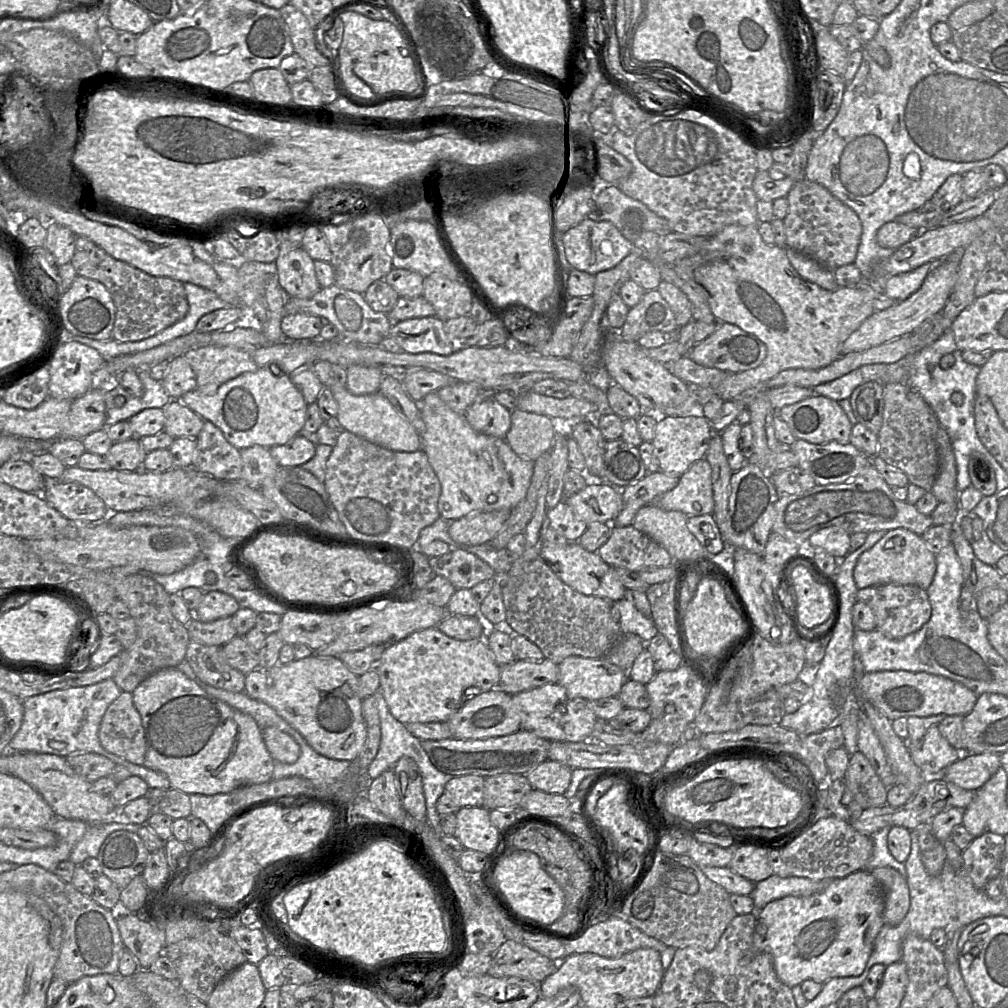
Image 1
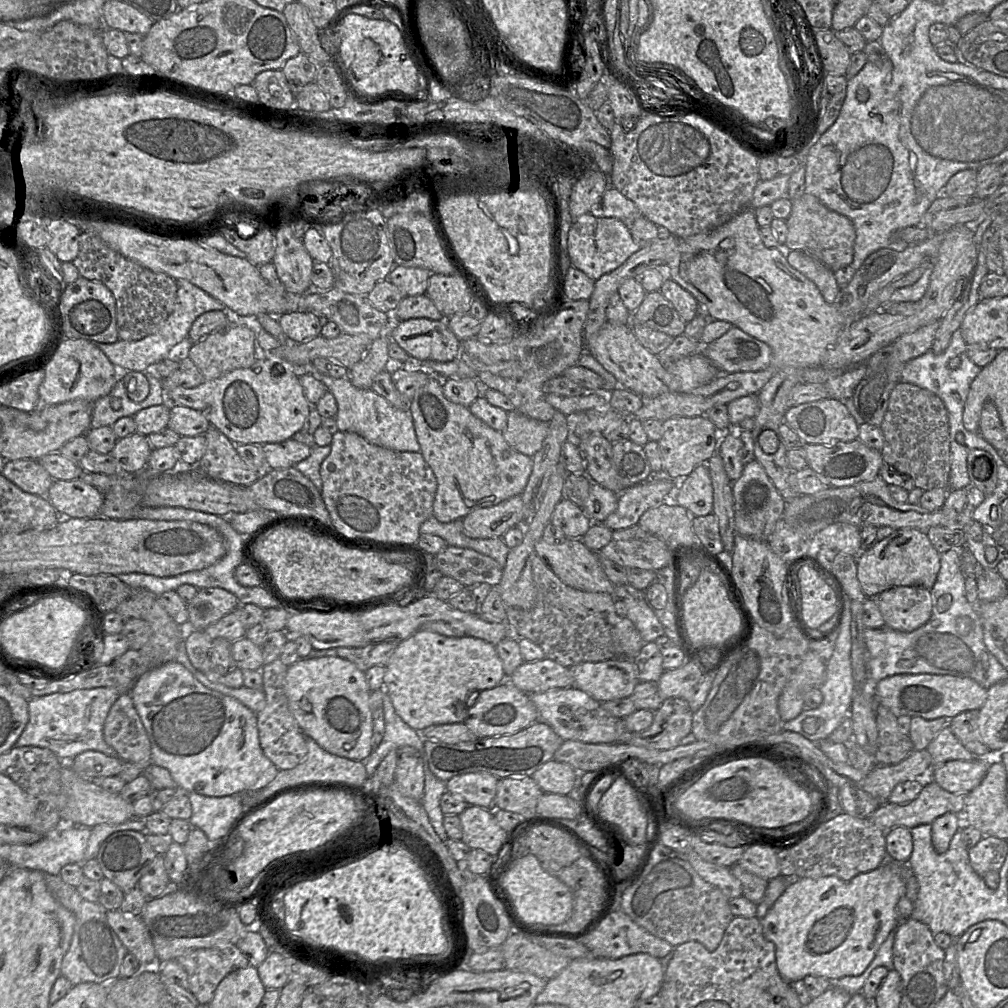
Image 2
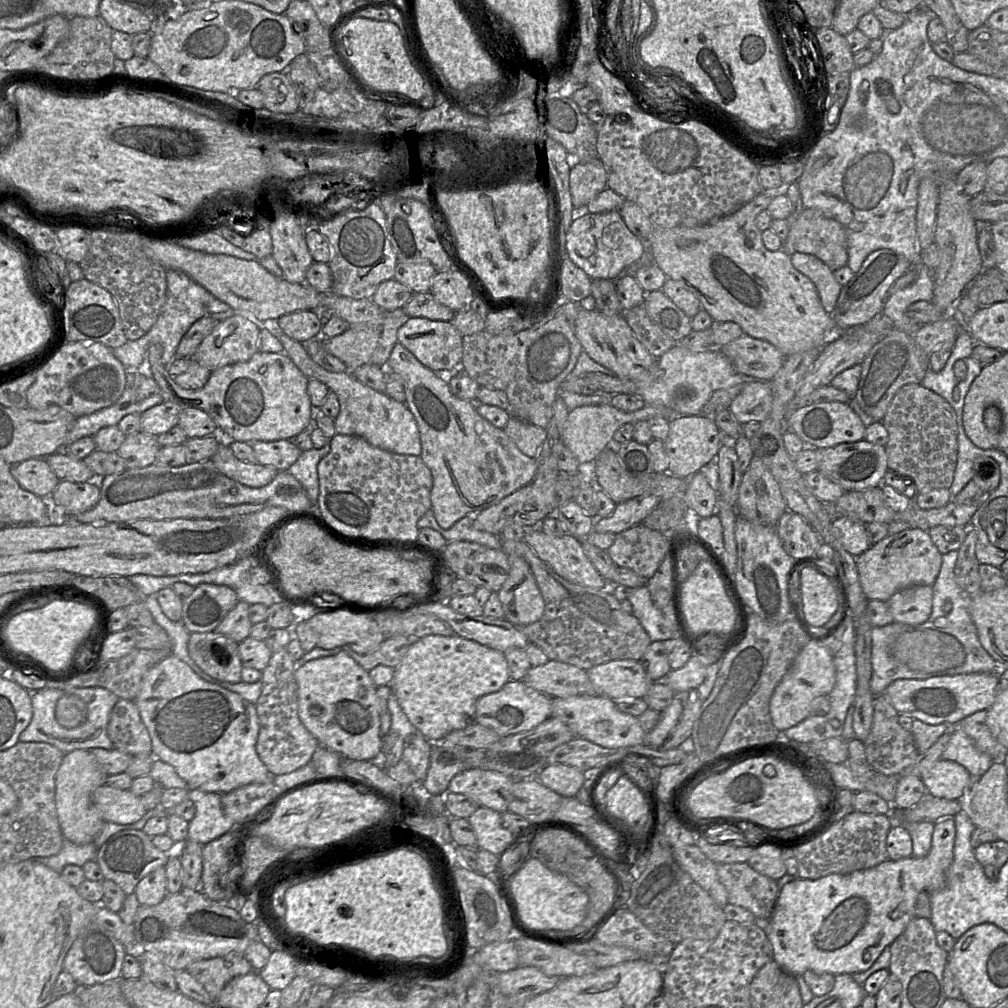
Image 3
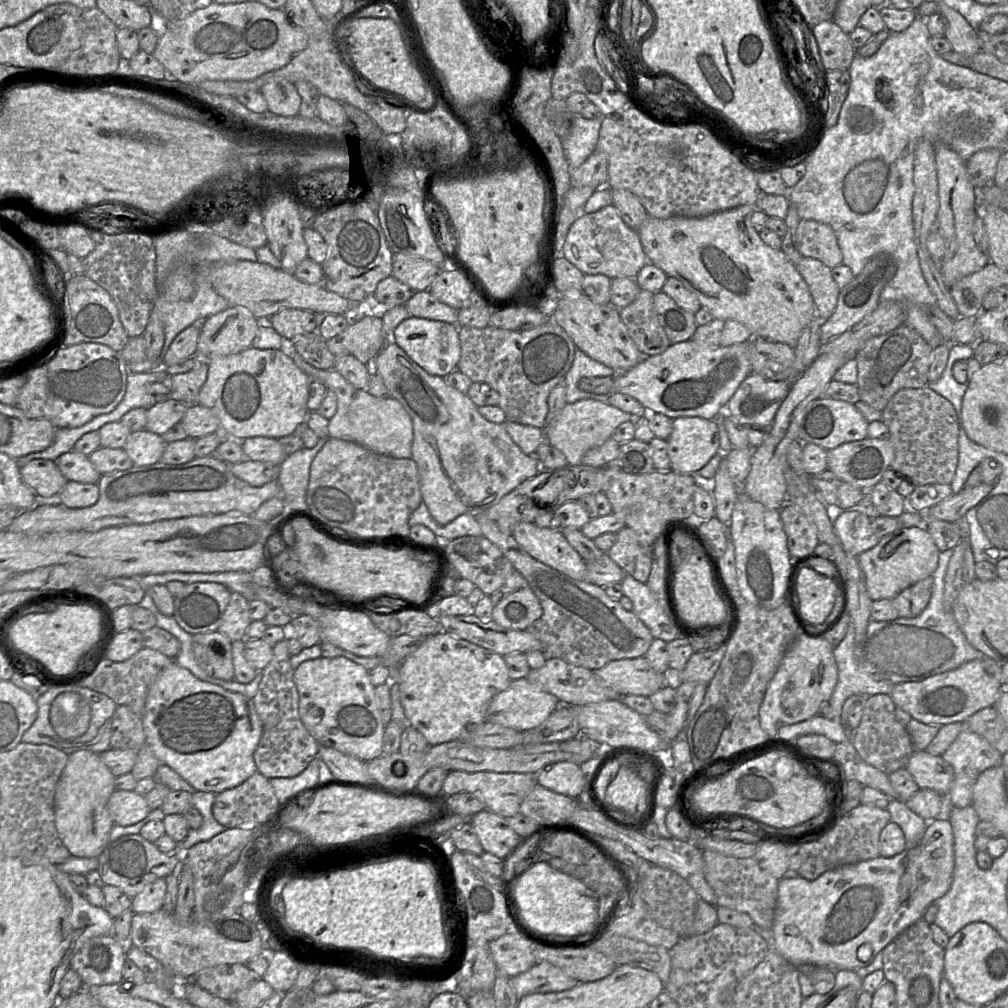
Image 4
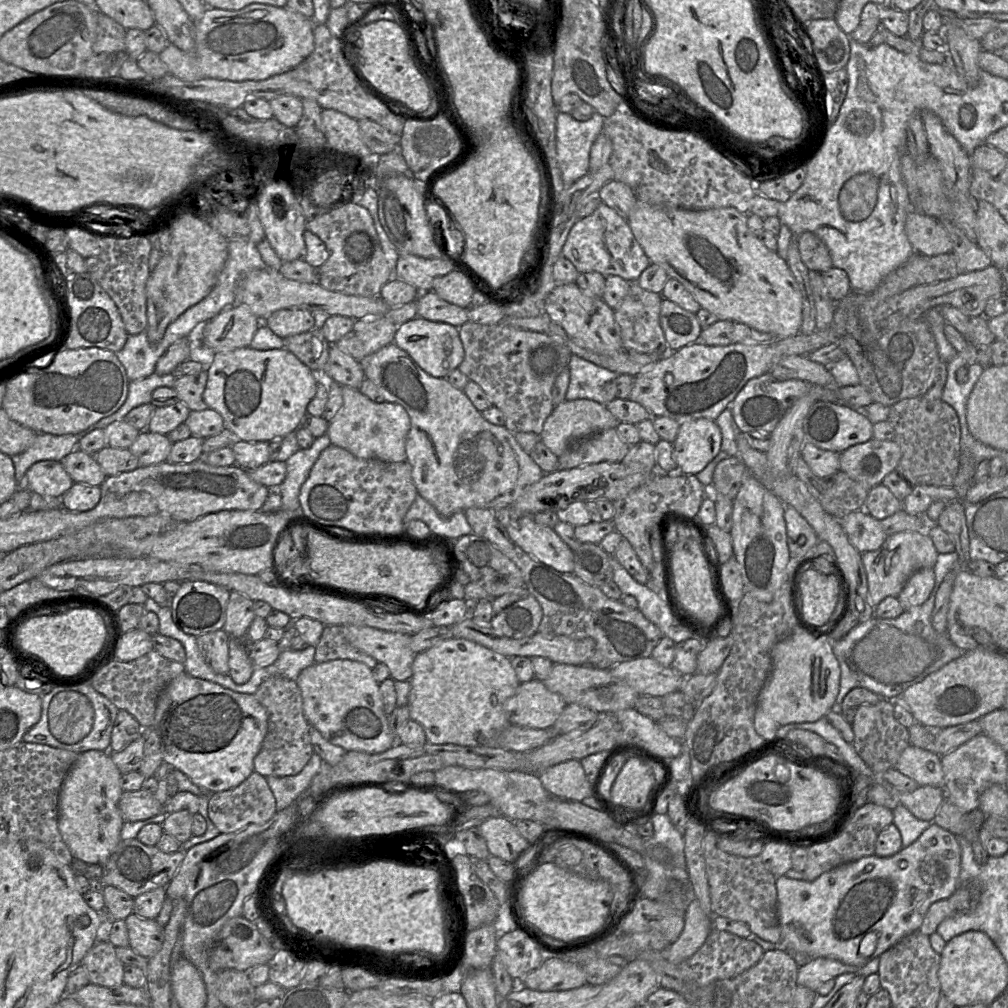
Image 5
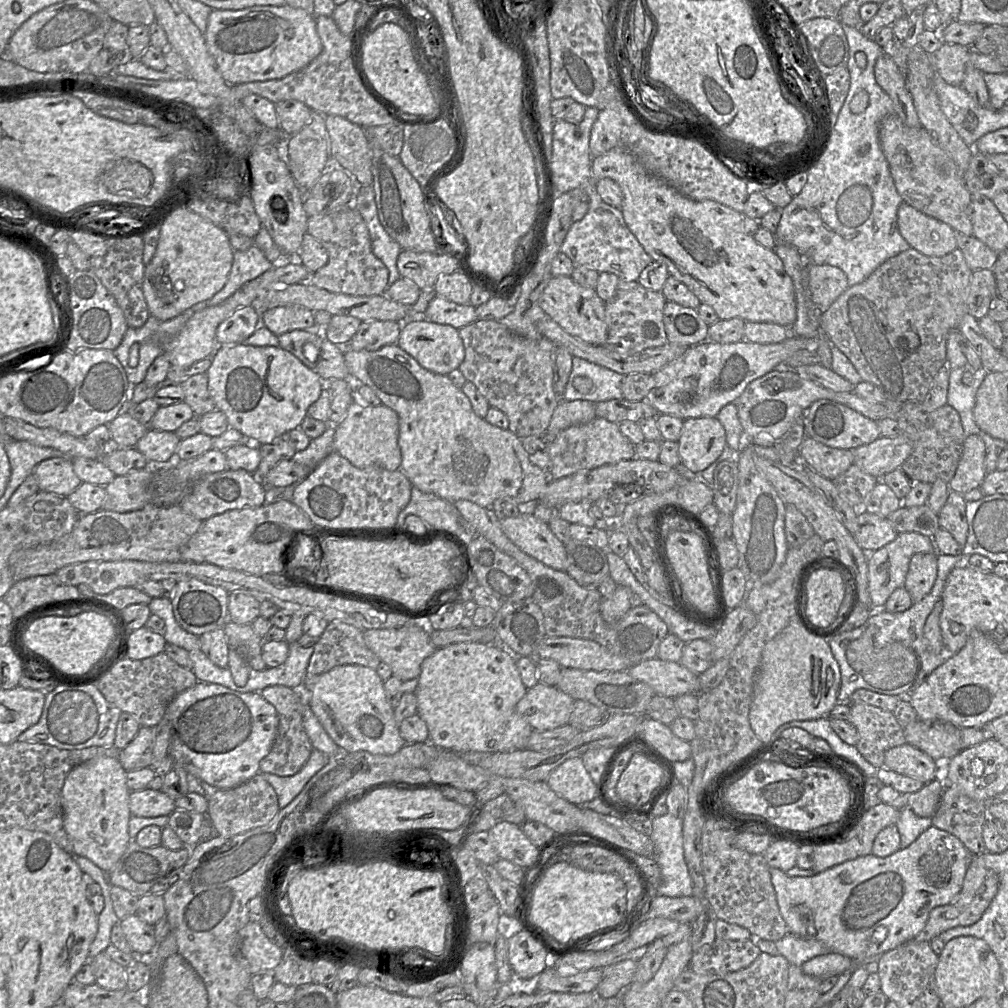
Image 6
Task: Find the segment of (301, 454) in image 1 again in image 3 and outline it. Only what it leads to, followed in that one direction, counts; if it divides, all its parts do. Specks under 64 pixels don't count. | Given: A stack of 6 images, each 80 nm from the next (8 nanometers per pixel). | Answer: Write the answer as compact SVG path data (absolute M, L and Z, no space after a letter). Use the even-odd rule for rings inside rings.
M289 440L255 441L251 445L258 464L272 466L278 471L287 471L302 454Z

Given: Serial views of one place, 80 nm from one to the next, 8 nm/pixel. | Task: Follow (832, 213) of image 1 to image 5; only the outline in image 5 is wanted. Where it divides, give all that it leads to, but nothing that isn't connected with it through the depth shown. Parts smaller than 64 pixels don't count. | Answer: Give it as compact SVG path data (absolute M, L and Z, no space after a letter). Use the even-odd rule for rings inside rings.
M803 232L797 243L801 260L809 271L823 273L833 267L828 248L816 235Z

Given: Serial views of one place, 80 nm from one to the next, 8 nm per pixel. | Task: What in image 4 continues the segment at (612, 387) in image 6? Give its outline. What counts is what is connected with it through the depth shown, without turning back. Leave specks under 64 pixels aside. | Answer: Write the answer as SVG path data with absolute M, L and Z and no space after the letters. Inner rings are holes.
M576 349L572 366L565 376L565 382L567 386L566 402L571 404L582 399L593 399L604 403L609 403L609 398L611 395L598 395L591 392L582 391L578 387L578 382L582 378L616 378L617 375L617 371L613 368L592 359L581 349Z

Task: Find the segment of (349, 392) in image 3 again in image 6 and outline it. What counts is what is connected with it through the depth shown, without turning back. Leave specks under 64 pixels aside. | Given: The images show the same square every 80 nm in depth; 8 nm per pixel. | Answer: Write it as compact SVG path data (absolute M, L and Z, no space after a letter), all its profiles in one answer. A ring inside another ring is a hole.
M355 399L344 418L334 426L333 450L353 466L360 469L379 467L388 471L400 469L402 455L398 444L399 418L394 410L382 404L366 405Z

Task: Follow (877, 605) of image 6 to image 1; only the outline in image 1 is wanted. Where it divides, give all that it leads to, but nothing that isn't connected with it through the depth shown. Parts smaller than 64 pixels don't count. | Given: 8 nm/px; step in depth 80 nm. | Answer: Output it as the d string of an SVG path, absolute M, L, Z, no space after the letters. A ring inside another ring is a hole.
M905 528L889 530L871 549L858 558L853 572L854 581L858 589L897 584L913 585L927 590L936 572L935 557L920 535Z

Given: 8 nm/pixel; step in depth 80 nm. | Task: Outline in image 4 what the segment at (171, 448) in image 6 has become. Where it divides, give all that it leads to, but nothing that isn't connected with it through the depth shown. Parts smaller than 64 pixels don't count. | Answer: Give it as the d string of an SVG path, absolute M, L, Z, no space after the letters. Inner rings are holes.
M143 429L131 433L123 449L134 466L148 466L161 460L166 445L162 436Z

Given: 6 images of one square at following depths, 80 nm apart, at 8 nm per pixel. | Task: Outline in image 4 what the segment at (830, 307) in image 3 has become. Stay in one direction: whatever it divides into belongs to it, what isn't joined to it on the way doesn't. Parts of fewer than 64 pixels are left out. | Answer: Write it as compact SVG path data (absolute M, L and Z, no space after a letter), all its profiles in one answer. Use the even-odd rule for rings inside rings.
M802 257L796 264L796 269L808 285L816 307L816 317L826 321L833 314L841 291L831 269L810 257Z

